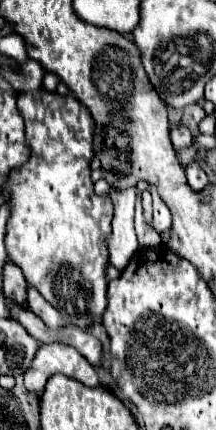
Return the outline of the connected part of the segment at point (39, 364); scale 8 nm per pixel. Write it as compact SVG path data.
M51 343L51 345L39 347L39 353L33 359L31 369L27 369L27 373L25 373L27 391L41 395L47 379L57 373L77 379L89 387L99 385L95 367L91 367L91 363L77 349L71 349L71 347L59 345L59 343Z

